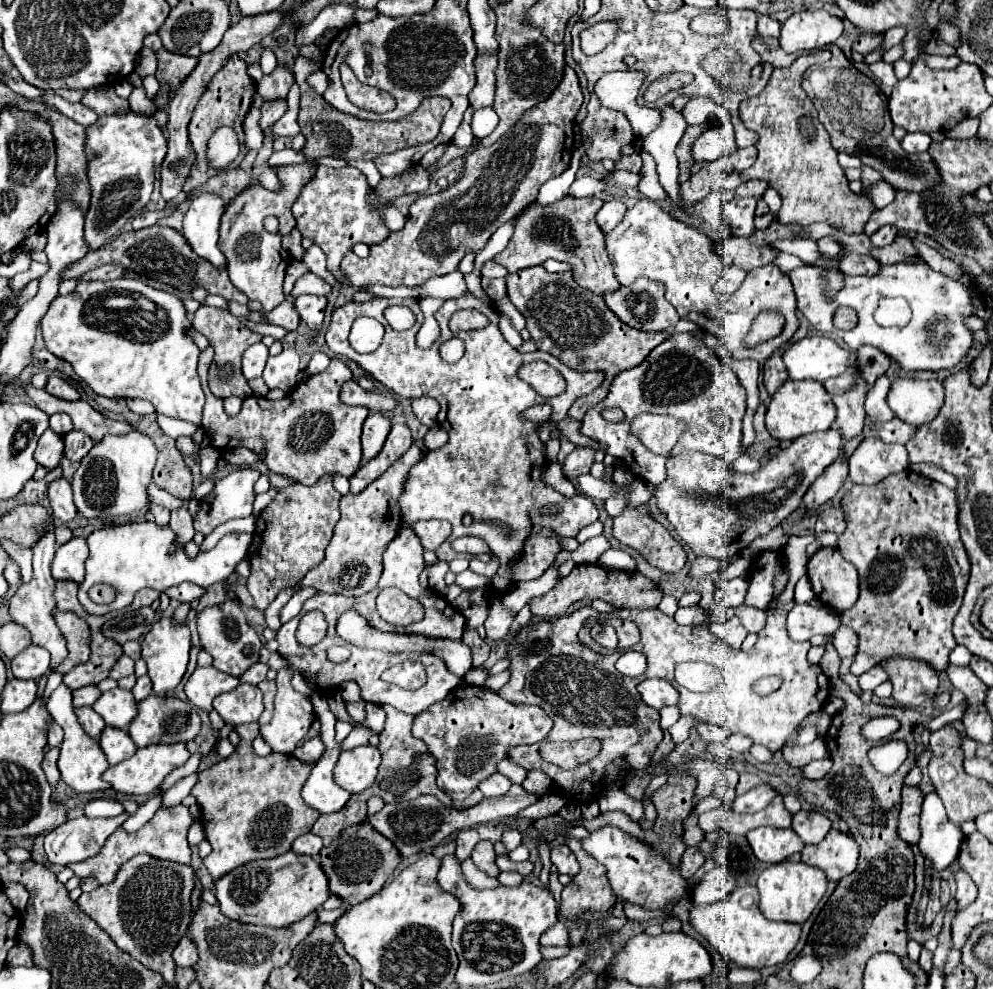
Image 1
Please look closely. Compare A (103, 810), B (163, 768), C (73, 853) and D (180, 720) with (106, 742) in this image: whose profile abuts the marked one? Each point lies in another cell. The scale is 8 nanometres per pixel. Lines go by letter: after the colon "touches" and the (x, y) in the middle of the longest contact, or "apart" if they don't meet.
A: apart
B: touches (126, 759)
C: apart
D: touches (132, 739)

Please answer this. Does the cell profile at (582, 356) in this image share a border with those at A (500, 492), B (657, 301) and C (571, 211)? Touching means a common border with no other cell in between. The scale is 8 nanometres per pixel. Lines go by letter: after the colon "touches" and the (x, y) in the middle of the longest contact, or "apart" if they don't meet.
A: touches (578, 370)
B: touches (627, 322)
C: touches (585, 287)

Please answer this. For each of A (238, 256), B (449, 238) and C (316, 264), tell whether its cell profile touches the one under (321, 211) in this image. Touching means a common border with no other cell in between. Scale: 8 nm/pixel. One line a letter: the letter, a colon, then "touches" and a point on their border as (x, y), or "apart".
A: touches (298, 197)
B: touches (340, 270)
C: touches (325, 261)

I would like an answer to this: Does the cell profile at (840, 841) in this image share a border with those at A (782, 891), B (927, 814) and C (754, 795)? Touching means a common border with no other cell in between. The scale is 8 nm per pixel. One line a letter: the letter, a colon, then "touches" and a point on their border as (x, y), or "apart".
A: touches (816, 867)
B: apart
C: apart

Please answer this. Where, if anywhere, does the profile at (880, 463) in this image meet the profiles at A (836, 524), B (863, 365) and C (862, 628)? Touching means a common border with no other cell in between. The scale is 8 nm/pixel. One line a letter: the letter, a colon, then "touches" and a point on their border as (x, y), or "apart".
A: apart
B: apart
C: touches (881, 480)

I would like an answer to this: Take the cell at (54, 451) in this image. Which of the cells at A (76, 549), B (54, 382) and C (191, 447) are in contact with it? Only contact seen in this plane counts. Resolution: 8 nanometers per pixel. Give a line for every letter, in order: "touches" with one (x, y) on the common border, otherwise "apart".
A: apart
B: apart
C: apart

